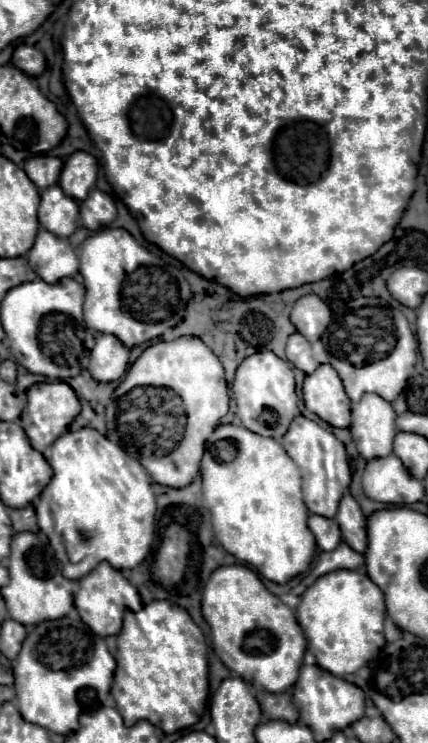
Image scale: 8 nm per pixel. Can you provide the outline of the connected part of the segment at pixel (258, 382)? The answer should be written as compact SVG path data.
M258 351L246 357L238 369L234 383L230 385L236 399L236 415L242 425L258 435L280 439L292 419L298 415L298 397L294 391L294 373L286 361L276 357L272 351Z

